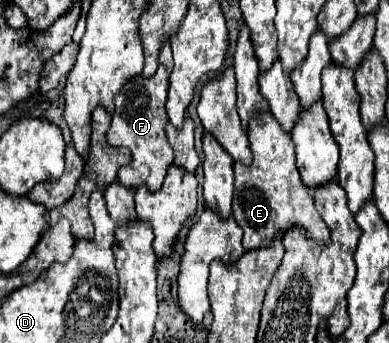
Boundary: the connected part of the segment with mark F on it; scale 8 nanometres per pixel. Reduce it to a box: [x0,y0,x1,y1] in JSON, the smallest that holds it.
[106,42,174,192]

